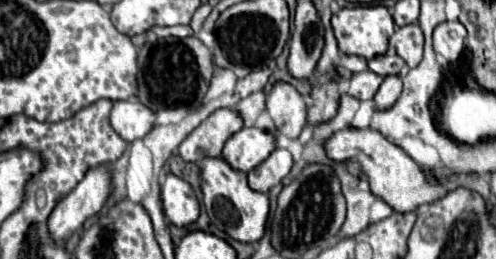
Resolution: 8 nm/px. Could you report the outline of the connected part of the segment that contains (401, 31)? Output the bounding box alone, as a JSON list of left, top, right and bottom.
[390,24,424,68]

